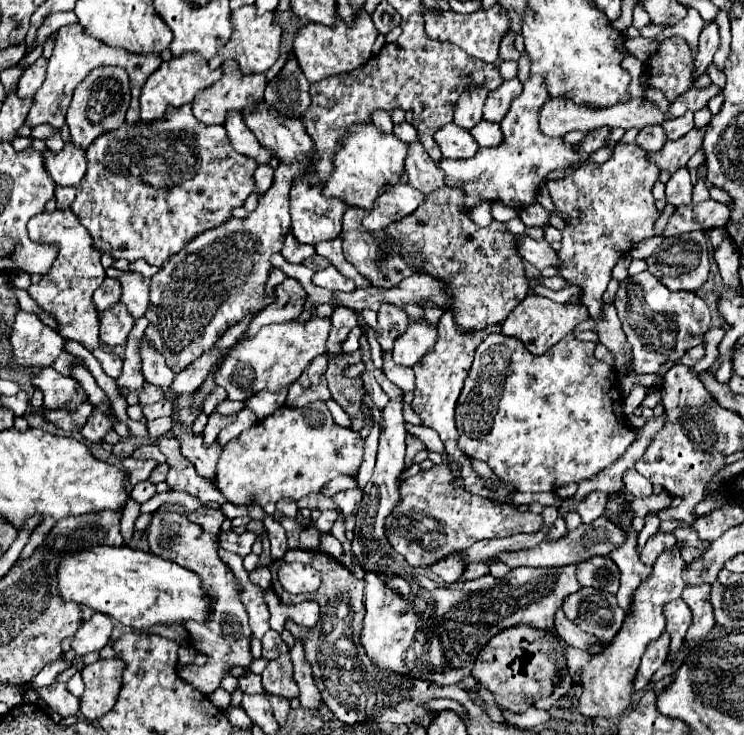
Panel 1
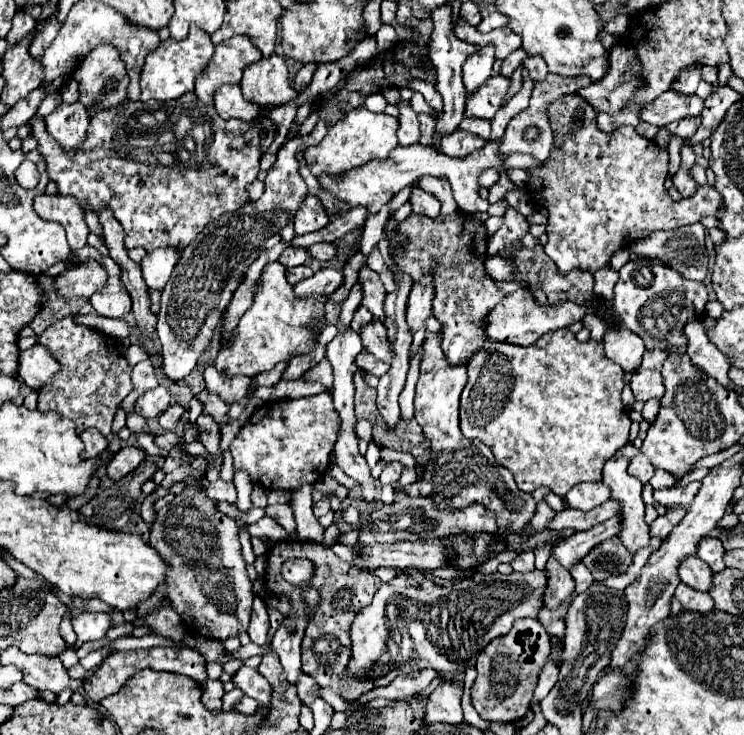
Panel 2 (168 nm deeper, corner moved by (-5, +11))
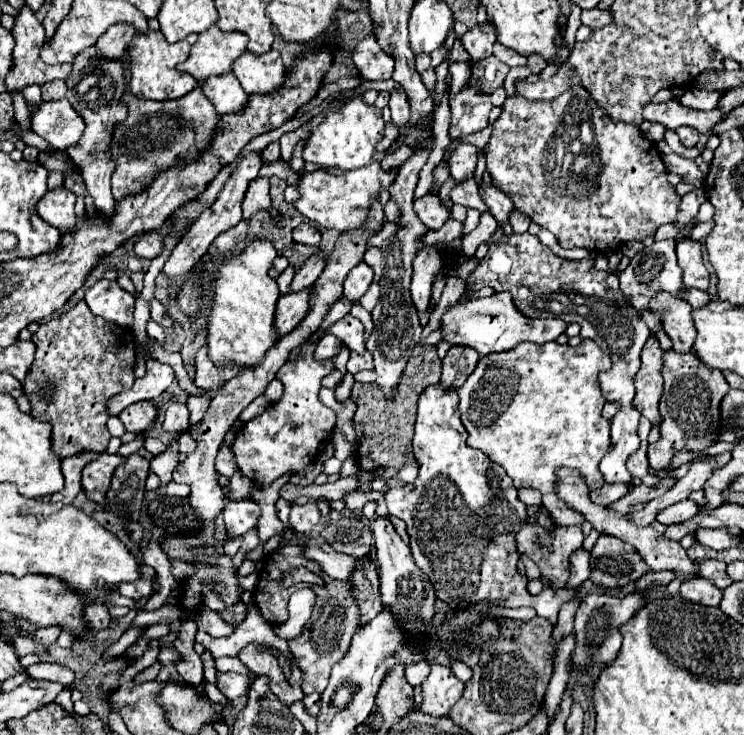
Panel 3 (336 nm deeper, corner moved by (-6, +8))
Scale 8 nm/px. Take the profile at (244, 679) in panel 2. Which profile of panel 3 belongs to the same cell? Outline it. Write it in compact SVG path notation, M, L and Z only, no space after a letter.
M220 673L218 675L218 689L230 699L238 699L242 695L248 695L248 689L250 689L250 679L244 677L244 675L238 675L238 673Z

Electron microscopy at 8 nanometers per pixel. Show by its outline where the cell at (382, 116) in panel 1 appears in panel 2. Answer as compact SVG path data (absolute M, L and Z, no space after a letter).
M371 94L371 96L367 96L367 100L365 100L365 106L369 108L369 110L373 110L373 112L383 112L385 110L385 106L387 106L387 100L381 96L381 94Z

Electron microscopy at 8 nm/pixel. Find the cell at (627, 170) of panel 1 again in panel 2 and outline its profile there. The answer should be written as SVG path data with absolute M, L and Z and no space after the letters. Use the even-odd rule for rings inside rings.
M567 94L555 100L547 108L547 116L553 130L553 148L549 158L541 166L527 170L529 174L527 190L531 194L531 200L535 200L537 204L545 202L549 218L547 224L549 242L545 244L545 254L557 264L559 272L567 274L575 268L595 272L609 264L617 248L627 246L627 236L649 236L651 232L657 230L673 230L685 224L699 222L701 216L707 214L715 216L723 208L719 192L711 186L701 186L691 198L681 198L677 202L671 200L663 186L669 168L669 154L655 142L639 136L633 126L619 126L611 134L601 132L597 128L597 112L579 94ZM595 250L601 250L599 252L599 256L603 256L603 260L599 260L601 264L593 262Z

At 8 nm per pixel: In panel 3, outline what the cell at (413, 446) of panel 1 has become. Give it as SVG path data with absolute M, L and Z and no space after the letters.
M448 279L446 287L444 287L444 293L442 293L442 297L440 297L440 303L438 303L438 307L432 311L430 321L428 321L428 325L424 327L424 331L422 331L420 345L424 345L426 337L428 337L432 331L436 331L436 329L440 327L438 323L442 321L442 315L444 315L454 303L458 303L458 299L462 297L464 291L466 291L466 283L464 283L462 279Z

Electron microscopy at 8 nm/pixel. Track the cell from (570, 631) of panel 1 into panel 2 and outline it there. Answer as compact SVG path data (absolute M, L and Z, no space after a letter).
M547 560L547 592L545 592L545 606L551 610L557 609L561 603L575 590L575 580L567 568L563 568L557 560Z

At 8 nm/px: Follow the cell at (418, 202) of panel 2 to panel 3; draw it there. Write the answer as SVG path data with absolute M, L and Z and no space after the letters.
M424 195L424 197L416 199L416 215L430 229L440 229L446 223L446 219L450 217L448 209L442 205L438 195Z

